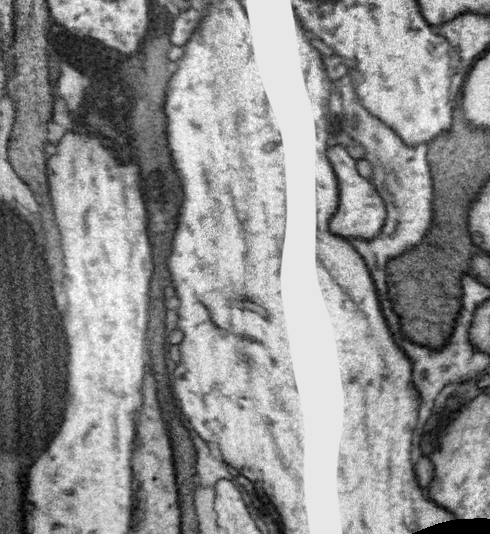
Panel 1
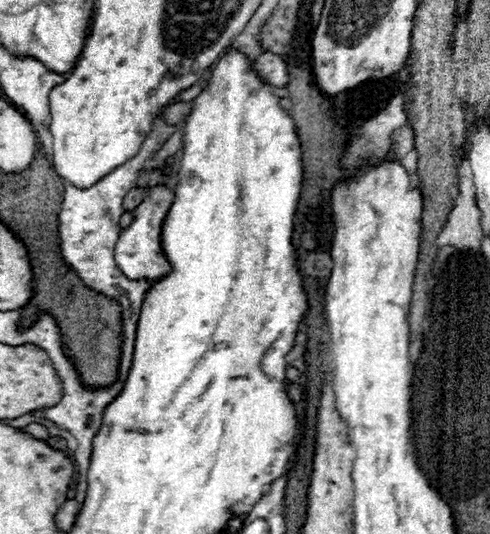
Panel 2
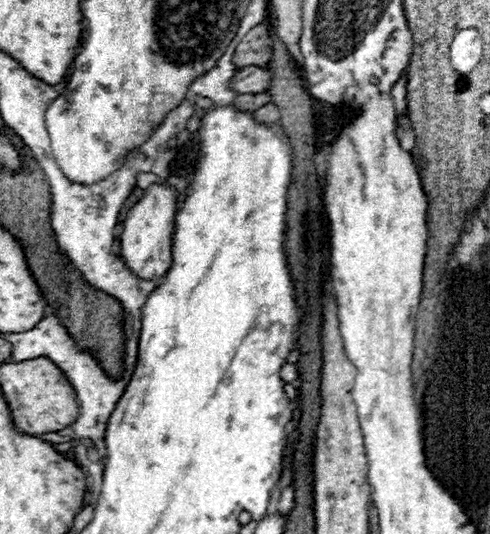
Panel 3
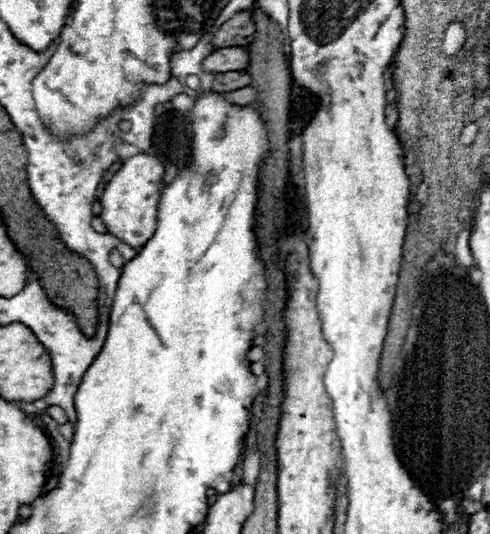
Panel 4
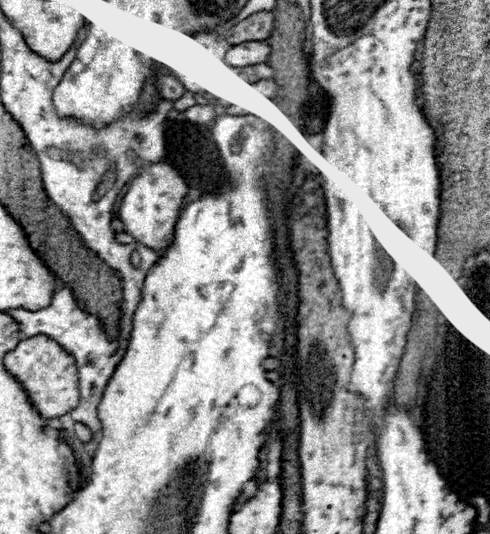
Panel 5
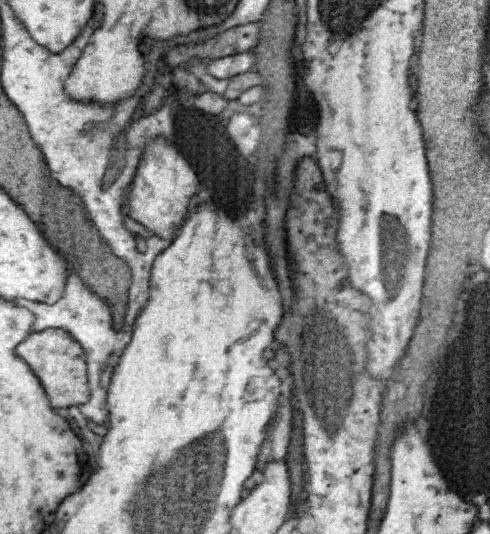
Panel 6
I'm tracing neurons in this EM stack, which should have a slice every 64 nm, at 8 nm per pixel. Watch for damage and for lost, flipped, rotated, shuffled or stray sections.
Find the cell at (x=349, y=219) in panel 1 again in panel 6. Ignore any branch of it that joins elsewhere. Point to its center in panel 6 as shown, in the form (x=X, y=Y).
(x=164, y=183)

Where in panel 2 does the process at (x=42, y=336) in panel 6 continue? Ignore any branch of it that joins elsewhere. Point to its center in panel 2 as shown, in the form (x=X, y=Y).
(x=21, y=378)

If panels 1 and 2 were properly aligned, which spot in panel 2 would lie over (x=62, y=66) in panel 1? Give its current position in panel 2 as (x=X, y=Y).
(x=398, y=103)

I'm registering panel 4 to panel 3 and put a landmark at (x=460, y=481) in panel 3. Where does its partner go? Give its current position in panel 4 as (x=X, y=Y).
(x=427, y=469)

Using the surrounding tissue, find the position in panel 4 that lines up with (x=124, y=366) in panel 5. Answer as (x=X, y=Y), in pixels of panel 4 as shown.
(x=101, y=356)

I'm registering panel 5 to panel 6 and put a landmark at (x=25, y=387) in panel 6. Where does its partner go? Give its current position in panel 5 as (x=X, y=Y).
(x=18, y=396)

